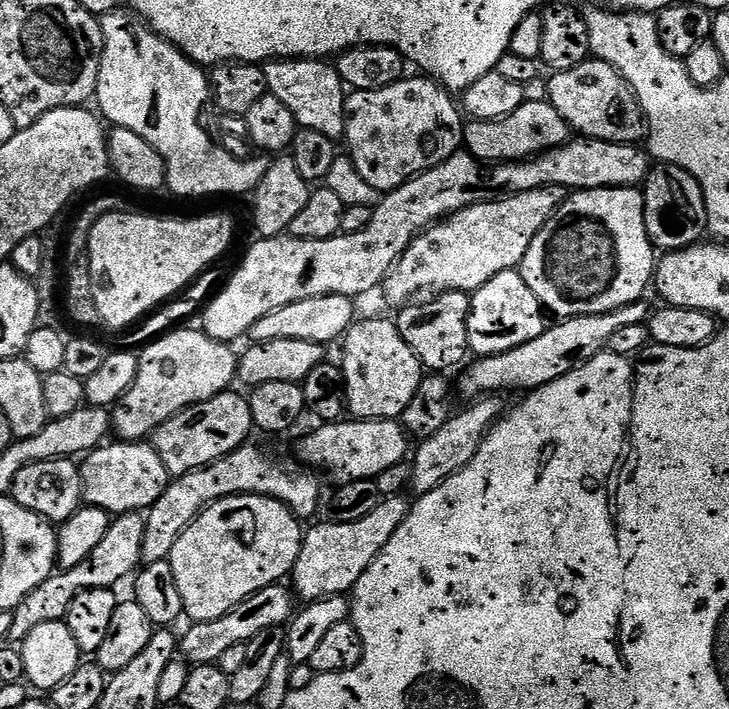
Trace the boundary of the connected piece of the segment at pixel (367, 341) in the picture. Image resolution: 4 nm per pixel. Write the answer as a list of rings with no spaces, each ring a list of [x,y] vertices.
[[[395,319],[358,321],[344,333],[344,385],[348,387],[347,411],[357,420],[394,420],[400,418],[418,390],[422,379],[420,360],[406,346]]]

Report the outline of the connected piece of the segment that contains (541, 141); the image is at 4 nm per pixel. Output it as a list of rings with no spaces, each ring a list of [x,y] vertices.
[[[529,99],[514,114],[501,120],[472,120],[464,125],[463,147],[474,158],[485,162],[502,160],[527,160],[530,156],[538,156],[541,152],[565,144],[570,138],[568,123],[554,110],[547,99]]]

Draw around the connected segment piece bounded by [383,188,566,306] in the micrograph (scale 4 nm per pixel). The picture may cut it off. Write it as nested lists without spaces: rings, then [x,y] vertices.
[[[539,188],[526,190],[522,194],[503,196],[501,200],[488,200],[485,204],[475,204],[458,210],[452,216],[445,216],[443,220],[430,228],[425,228],[416,236],[399,262],[388,272],[383,287],[389,303],[392,306],[403,306],[413,298],[419,297],[416,296],[419,292],[431,293],[433,290],[471,294],[486,286],[490,278],[519,269],[522,258],[526,258],[526,250],[530,242],[534,242],[538,230],[542,230],[542,226],[556,213],[556,208],[565,198],[566,192],[563,188]]]

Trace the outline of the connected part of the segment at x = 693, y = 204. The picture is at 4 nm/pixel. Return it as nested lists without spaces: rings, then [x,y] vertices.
[[[653,163],[642,185],[646,234],[653,249],[676,252],[701,243],[708,232],[706,202],[700,184],[686,170],[673,164]]]

